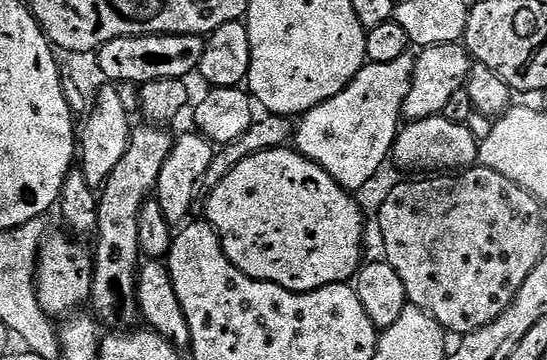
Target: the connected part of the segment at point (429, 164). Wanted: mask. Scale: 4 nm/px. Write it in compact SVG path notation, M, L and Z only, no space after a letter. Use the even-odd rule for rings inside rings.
M442 115L408 122L399 132L392 149L391 161L409 175L457 173L478 162L479 144L467 125L450 123Z

